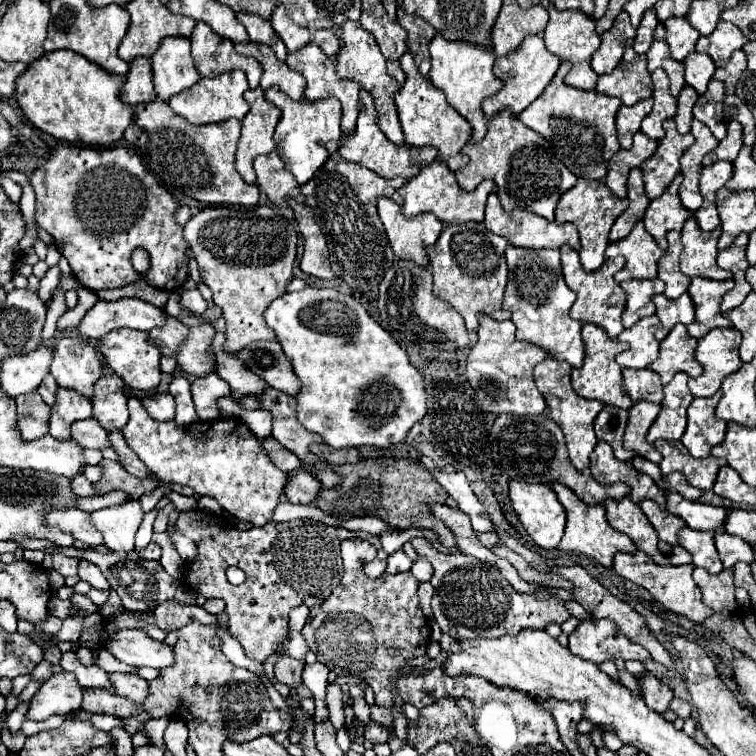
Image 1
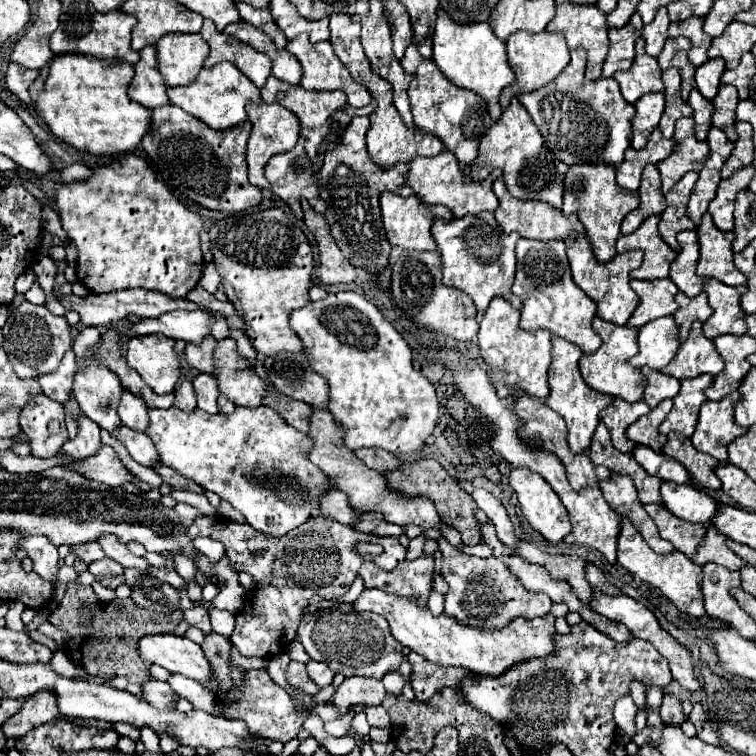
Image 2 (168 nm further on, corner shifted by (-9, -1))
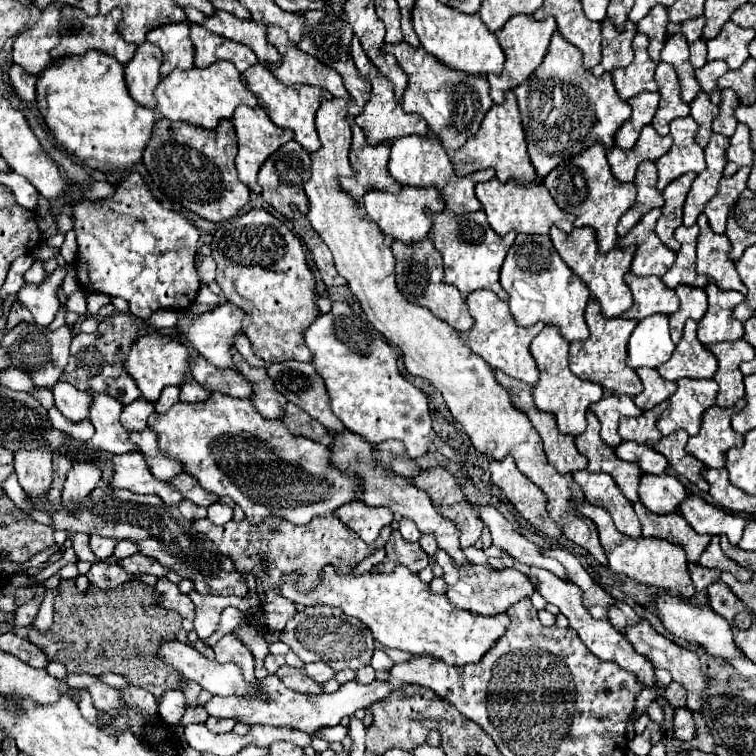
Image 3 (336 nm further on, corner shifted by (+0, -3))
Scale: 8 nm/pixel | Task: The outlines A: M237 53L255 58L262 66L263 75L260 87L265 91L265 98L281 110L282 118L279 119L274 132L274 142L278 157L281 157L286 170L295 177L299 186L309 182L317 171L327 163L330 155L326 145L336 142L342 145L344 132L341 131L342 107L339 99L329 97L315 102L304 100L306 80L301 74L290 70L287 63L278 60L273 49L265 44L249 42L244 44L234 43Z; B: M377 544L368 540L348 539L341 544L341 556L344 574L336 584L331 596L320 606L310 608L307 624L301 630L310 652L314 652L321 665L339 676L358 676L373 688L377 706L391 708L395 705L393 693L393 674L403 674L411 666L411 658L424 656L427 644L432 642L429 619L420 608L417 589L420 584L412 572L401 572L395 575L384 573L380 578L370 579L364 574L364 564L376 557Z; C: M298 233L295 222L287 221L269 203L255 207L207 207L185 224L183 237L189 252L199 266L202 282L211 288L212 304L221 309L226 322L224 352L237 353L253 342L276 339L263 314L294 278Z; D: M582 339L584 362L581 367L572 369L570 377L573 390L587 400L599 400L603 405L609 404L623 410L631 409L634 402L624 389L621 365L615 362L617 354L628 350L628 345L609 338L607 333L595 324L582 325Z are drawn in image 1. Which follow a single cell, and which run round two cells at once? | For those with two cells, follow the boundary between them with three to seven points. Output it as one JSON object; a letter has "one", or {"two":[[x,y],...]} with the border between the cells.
{"A":{"two":[[265,91],[276,87],[292,99],[303,99]]},"B":"one","C":"one","D":"one"}

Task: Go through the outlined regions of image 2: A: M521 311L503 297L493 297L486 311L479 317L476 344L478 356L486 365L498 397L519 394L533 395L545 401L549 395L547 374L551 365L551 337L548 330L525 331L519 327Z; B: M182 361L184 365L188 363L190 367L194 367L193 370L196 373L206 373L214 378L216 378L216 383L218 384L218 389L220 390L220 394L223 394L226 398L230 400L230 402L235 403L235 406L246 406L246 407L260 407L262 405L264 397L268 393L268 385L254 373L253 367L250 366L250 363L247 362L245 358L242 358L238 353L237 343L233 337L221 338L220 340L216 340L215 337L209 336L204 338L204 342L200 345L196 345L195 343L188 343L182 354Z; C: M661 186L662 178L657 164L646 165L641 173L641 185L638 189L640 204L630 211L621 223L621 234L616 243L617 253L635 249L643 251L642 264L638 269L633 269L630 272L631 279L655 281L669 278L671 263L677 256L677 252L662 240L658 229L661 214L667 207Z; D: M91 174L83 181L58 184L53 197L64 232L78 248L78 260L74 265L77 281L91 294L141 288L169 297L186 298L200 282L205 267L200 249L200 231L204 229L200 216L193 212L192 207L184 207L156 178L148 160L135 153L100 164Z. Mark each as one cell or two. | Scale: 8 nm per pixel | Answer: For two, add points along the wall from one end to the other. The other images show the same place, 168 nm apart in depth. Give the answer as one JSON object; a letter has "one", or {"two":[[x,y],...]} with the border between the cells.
{"A":"one","B":{"two":[[217,340],[213,348],[214,377]]},"C":{"two":[[660,215],[650,214],[635,230],[621,234]]},"D":"one"}

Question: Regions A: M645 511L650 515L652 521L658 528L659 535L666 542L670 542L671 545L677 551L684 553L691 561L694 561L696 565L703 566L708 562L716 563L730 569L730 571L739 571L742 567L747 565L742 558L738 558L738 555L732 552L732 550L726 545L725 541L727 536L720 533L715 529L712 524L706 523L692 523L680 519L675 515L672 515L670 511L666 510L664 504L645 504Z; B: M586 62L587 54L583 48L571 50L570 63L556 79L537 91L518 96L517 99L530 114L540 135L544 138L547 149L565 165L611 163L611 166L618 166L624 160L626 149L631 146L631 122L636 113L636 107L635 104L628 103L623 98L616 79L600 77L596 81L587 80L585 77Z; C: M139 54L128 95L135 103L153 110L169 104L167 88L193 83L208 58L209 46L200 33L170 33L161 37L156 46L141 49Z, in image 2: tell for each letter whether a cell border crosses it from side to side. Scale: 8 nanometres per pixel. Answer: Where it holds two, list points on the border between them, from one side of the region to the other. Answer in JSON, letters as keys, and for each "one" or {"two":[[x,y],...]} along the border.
{"A":{"two":[[709,524],[704,538],[697,547],[692,559]]},"B":"one","C":{"two":[[156,46],[157,67],[167,87]]}}

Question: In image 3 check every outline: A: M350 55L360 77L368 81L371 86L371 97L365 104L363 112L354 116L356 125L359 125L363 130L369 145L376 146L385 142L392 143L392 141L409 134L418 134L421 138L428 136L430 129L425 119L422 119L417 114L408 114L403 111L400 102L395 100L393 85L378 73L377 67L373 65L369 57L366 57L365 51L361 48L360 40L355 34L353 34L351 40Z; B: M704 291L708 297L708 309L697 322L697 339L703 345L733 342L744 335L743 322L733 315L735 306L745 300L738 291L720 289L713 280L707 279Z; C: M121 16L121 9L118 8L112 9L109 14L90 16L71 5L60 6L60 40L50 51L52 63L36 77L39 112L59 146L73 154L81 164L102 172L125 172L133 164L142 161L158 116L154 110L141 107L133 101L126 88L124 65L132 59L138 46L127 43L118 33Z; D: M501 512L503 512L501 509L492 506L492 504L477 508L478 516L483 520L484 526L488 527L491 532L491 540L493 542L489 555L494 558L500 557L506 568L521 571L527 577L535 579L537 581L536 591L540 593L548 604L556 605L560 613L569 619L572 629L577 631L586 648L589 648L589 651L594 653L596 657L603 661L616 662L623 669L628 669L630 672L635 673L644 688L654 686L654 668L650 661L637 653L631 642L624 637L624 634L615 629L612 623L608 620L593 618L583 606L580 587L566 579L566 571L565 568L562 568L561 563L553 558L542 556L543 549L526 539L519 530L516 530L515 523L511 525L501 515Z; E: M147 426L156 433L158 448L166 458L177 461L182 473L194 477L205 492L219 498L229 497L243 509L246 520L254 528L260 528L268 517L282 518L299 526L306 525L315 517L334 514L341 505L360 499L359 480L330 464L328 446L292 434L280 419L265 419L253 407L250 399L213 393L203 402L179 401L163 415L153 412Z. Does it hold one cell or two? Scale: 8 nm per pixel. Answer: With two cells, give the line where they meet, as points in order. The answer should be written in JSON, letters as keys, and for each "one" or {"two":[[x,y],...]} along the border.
{"A":"one","B":"one","C":{"two":[[52,60],[60,56],[83,55],[87,51],[95,49],[109,54],[123,65]]},"D":{"two":[[499,556],[507,552],[521,563],[544,568],[565,578]]},"E":"one"}

